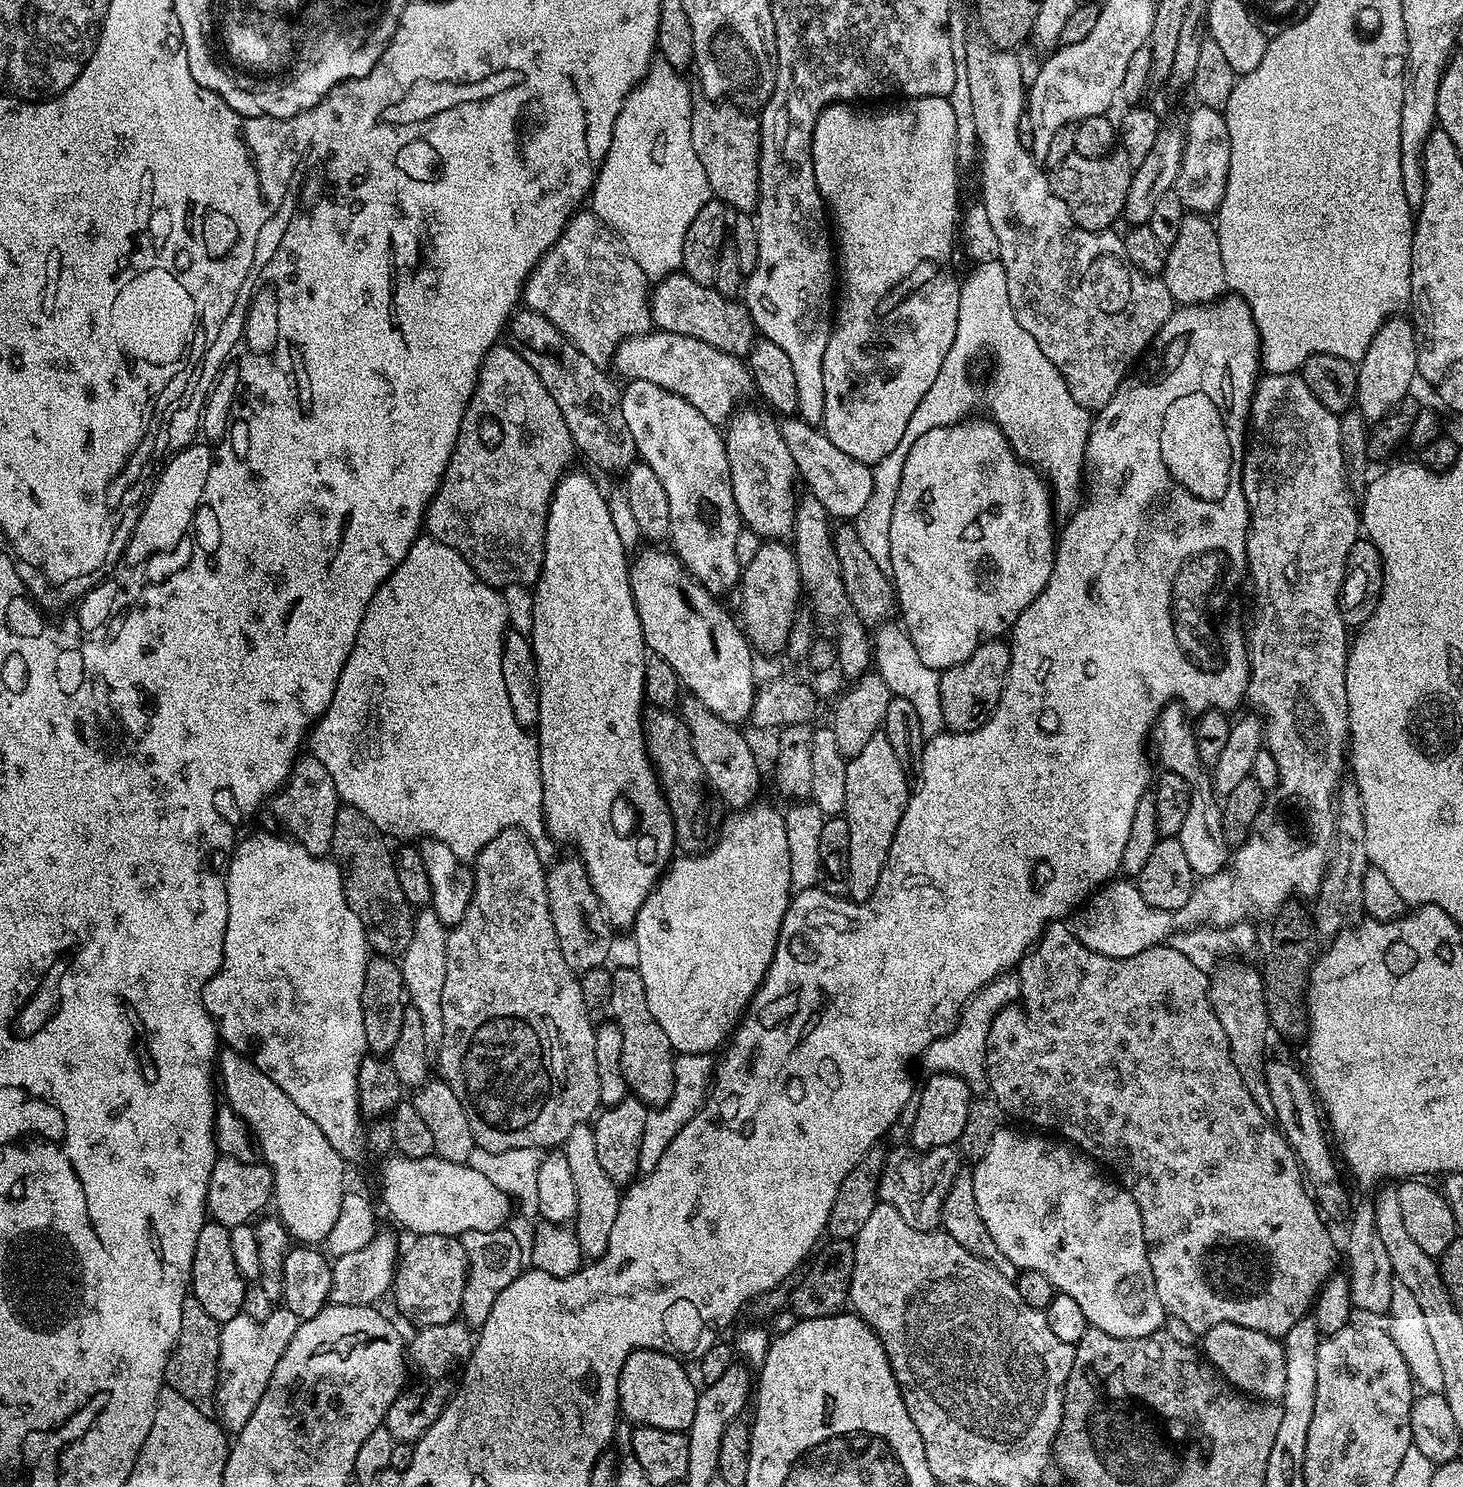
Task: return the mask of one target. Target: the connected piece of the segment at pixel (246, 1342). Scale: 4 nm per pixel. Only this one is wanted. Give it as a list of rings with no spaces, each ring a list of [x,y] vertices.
[[[276,1306],[266,1321],[254,1321],[241,1314],[222,1325],[214,1405],[219,1423],[229,1433],[238,1434],[242,1426],[250,1422],[250,1414],[254,1414],[254,1406],[258,1406],[270,1382],[270,1374],[274,1374],[274,1366],[278,1366],[278,1358],[282,1358],[286,1346],[290,1346],[290,1338],[294,1338],[294,1330],[300,1322],[289,1308]]]

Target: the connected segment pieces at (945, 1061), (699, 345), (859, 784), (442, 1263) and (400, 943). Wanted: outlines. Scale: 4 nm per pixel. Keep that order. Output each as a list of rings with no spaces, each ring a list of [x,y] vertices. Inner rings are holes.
[[[1012,970],[1005,972],[1003,976],[996,977],[996,979],[988,983],[982,990],[975,992],[960,1011],[960,1018],[956,1027],[953,1028],[952,1031],[946,1033],[942,1038],[930,1042],[930,1046],[925,1050],[922,1057],[922,1065],[924,1064],[926,1070],[925,1073],[952,1072],[955,1076],[961,1076],[961,1078],[973,1089],[983,1089],[986,1084],[984,1059],[986,1058],[986,1038],[988,1037],[988,1027],[990,1026],[992,1019],[994,1019],[1007,1004],[1012,1004],[1018,998],[1019,993],[1020,977]]]
[[[649,330],[640,336],[627,336],[625,340],[615,350],[614,364],[624,375],[625,381],[641,380],[642,382],[654,382],[654,386],[665,388],[668,392],[673,392],[682,397],[694,410],[698,410],[710,421],[710,423],[720,426],[725,423],[737,411],[740,399],[749,391],[753,391],[752,373],[749,372],[747,363],[739,355],[724,352],[720,348],[715,348],[710,342],[700,341],[696,337],[686,334],[670,333],[661,330]]]
[[[878,734],[848,760],[846,766],[846,802],[842,813],[850,826],[846,892],[851,899],[869,900],[878,886],[882,866],[888,857],[898,822],[908,805],[910,776],[898,762],[894,749],[883,734]]]
[[[426,1234],[416,1236],[413,1244],[408,1249],[403,1249],[402,1259],[394,1272],[394,1279],[390,1289],[390,1296],[396,1299],[396,1308],[409,1320],[416,1324],[417,1329],[430,1326],[442,1326],[451,1324],[460,1316],[462,1306],[462,1290],[466,1286],[466,1274],[468,1273],[468,1259],[466,1250],[462,1246],[459,1236],[447,1236],[446,1234]]]
[[[341,806],[334,822],[334,842],[330,856],[344,879],[346,902],[354,914],[358,914],[358,918],[364,916],[364,920],[368,920],[366,928],[372,928],[371,951],[396,958],[403,954],[412,937],[414,912],[400,892],[393,849],[383,844],[385,841],[381,836],[378,826],[374,826],[366,814]],[[364,872],[368,872],[368,880],[364,880]],[[364,904],[368,904],[368,912],[364,912]]]

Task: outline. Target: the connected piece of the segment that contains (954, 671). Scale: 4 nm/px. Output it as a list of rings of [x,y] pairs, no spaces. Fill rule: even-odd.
[[[993,638],[980,644],[966,662],[958,662],[958,666],[950,666],[939,673],[942,718],[947,731],[973,732],[985,723],[998,706],[1008,680],[1011,653],[1011,647],[1003,639]]]

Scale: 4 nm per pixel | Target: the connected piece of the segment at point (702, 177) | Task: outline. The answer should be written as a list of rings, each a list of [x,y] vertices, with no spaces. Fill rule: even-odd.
[[[653,59],[648,73],[624,100],[614,122],[610,148],[604,155],[590,193],[590,211],[619,234],[634,262],[638,262],[638,266],[642,266],[650,278],[661,278],[681,271],[682,242],[686,242],[686,230],[690,230],[694,214],[698,214],[698,210],[702,210],[710,199],[706,173],[690,142],[694,96],[680,76],[683,75],[670,66],[670,62]]]

